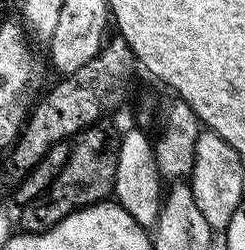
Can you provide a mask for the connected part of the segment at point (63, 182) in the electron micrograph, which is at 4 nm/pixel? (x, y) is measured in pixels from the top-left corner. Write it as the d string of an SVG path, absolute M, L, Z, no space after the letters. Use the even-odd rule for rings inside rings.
M100 125L91 126L72 139L67 164L63 172L59 172L49 193L20 207L20 229L24 233L41 234L50 230L56 222L62 222L70 212L106 201L114 193L118 143L112 142L108 132L101 129Z

